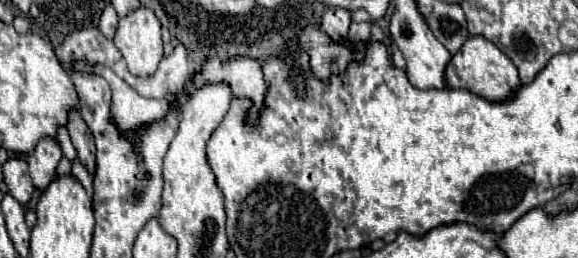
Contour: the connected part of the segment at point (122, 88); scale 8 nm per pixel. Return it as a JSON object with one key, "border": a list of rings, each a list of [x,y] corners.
{"border":[[[74,63],[74,69],[78,69],[78,71],[82,71],[82,69],[94,69],[96,73],[100,73],[104,79],[108,79],[108,83],[110,83],[110,87],[112,87],[112,121],[132,139],[134,137],[134,131],[138,129],[138,127],[142,127],[142,125],[146,125],[146,123],[150,123],[150,121],[158,121],[158,119],[162,119],[166,113],[168,113],[168,103],[164,101],[164,99],[146,99],[146,97],[140,97],[134,89],[130,89],[112,69],[108,69],[108,67],[100,67],[100,65],[94,65],[94,67],[90,67],[88,63]]]}

